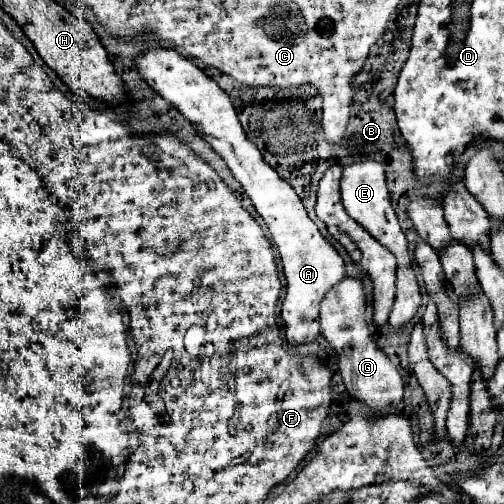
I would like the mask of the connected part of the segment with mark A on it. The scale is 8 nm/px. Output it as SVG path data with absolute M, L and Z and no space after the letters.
M160 46L150 48L138 60L138 72L162 98L176 106L190 120L196 132L216 150L216 154L222 156L232 176L240 182L244 194L252 200L256 212L264 218L272 242L280 252L286 276L286 298L282 302L286 338L290 344L312 342L320 334L318 304L324 298L324 292L328 292L328 288L332 288L346 276L342 256L310 220L294 188L278 176L278 172L264 160L256 144L248 140L246 132L238 122L232 100L210 76L206 76L182 54Z

